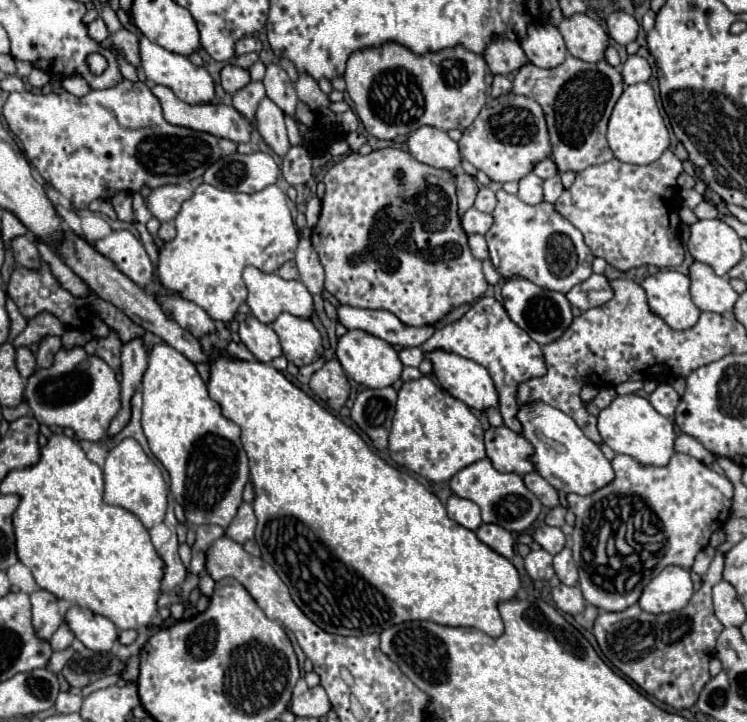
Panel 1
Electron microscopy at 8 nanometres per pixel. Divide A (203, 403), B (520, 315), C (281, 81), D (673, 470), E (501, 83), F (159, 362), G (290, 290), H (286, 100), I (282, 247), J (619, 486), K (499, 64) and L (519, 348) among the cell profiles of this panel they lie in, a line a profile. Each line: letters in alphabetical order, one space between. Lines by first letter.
A F
B
C H
D J
E
G
I
K
L

